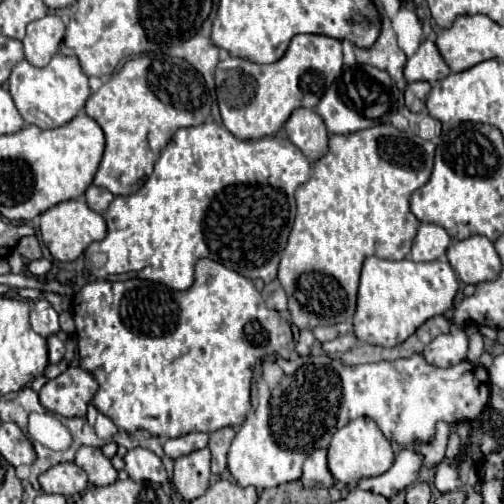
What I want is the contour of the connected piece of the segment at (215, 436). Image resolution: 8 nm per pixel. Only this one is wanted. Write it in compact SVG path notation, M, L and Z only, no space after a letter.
M223 428L209 434L209 450L213 456L213 474L219 476L227 468L227 450L235 438L235 428Z

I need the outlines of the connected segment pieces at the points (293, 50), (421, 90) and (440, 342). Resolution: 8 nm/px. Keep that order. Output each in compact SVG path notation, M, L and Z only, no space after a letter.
M297 34L285 56L273 64L255 64L229 56L217 64L217 102L225 128L239 140L259 140L283 128L295 108L313 108L341 74L341 42L319 34Z
M411 82L411 84L407 84L407 90L405 90L407 108L411 112L423 112L429 90L431 90L429 82Z
M455 328L449 334L441 334L429 346L425 346L421 356L437 368L459 364L467 356L467 334L461 328Z

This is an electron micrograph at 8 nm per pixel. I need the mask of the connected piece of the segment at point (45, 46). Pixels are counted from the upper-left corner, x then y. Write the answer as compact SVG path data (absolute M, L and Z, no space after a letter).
M55 14L31 22L23 38L25 60L37 68L47 66L49 60L57 54L63 36L65 36L65 24Z

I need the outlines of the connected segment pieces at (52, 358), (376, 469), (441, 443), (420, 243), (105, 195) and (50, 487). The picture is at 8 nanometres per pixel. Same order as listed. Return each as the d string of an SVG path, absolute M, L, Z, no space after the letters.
M49 336L47 344L49 344L49 364L57 364L65 354L65 344L59 336Z
M357 418L345 428L337 430L329 446L329 470L333 478L341 484L359 482L361 478L371 478L387 472L393 466L395 454L391 442L383 436L379 426L371 418Z
M439 422L435 440L431 444L415 442L416 450L423 454L423 466L425 468L427 466L437 466L439 462L443 462L447 440L449 440L449 432L451 432L451 426L447 422Z
M421 224L413 240L411 260L415 262L439 260L445 256L449 244L451 244L451 236L445 232L445 228L437 224Z
M91 184L91 186L87 188L87 192L85 192L85 202L87 202L87 206L89 206L91 210L99 212L99 214L103 214L103 212L107 210L107 206L111 204L111 200L113 200L113 194L111 194L107 188L99 188L99 186L95 186L95 184Z
M73 462L57 464L49 468L39 478L43 492L47 494L63 494L63 496L75 496L81 494L87 488L87 474Z

